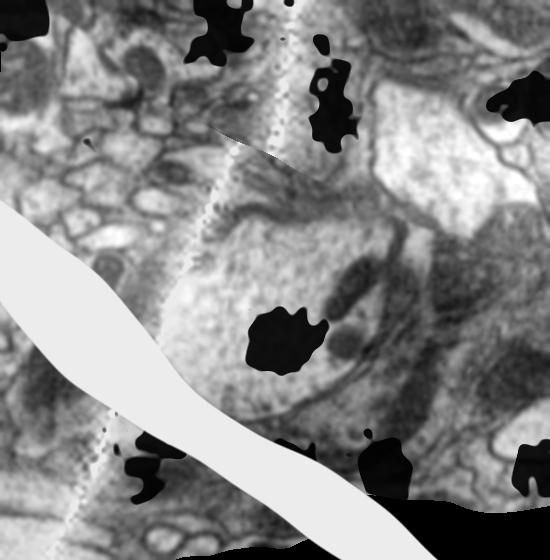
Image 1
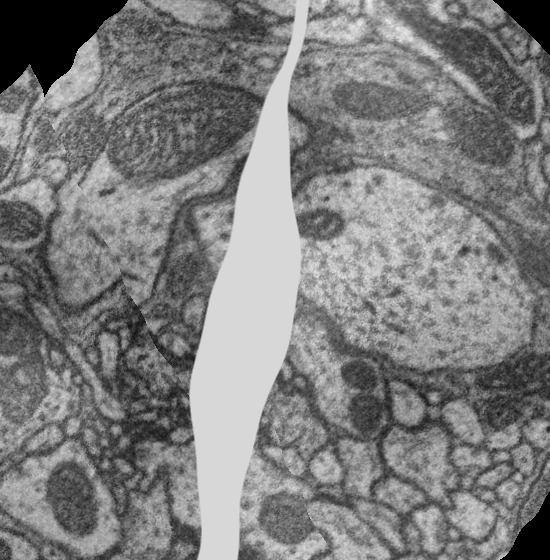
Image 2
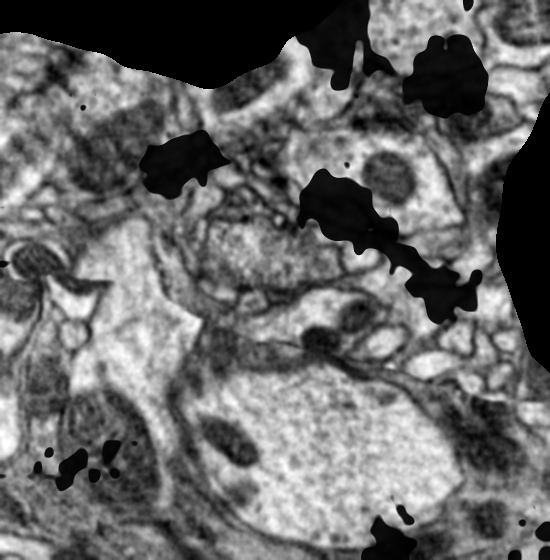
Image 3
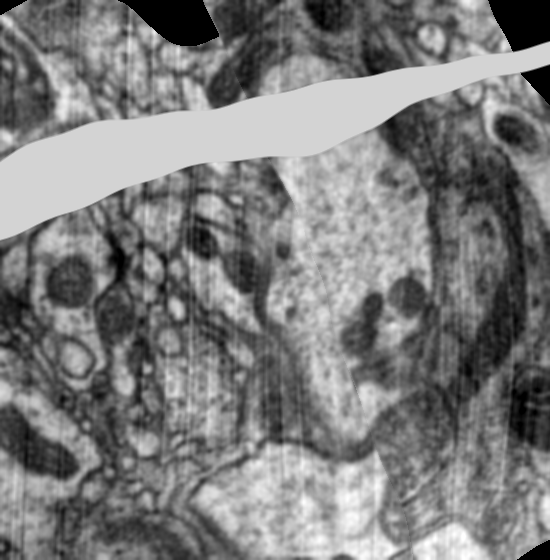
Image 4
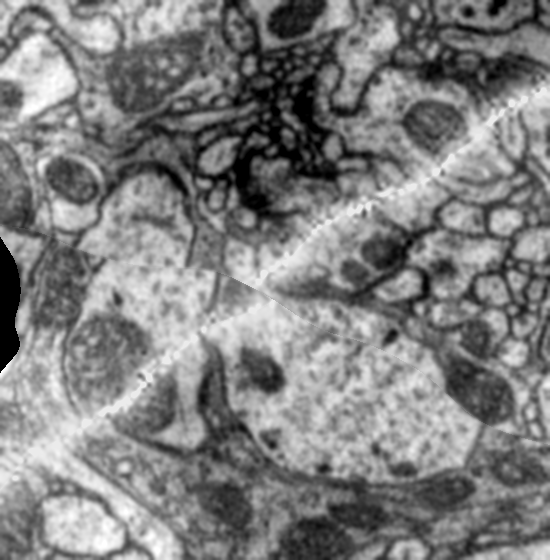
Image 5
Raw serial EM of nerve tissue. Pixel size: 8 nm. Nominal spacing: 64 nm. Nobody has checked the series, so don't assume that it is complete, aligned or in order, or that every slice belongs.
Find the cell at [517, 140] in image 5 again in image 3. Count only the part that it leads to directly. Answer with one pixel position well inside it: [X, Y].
[450, 156]

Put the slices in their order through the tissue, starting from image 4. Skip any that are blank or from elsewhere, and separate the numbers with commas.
4, 1, 3, 2, 5

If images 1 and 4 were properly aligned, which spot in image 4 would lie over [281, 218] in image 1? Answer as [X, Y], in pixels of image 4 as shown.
[282, 332]

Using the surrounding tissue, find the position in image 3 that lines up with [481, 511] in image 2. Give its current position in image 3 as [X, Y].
[496, 306]

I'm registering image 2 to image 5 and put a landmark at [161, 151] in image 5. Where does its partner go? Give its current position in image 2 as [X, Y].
[66, 304]

